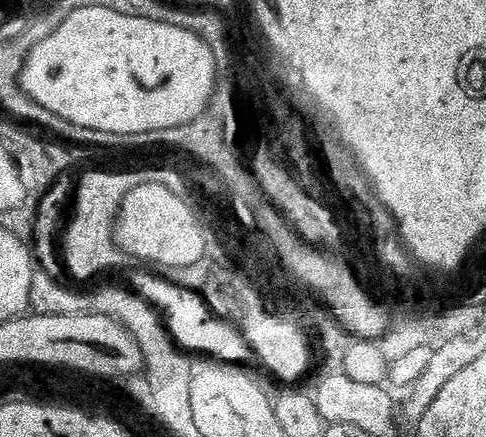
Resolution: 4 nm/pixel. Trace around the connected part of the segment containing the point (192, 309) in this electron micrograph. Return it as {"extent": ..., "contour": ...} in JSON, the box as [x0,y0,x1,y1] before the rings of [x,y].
{"extent":[134,276,253,366],"contour":[[[139,276],[134,287],[138,295],[165,317],[167,330],[180,349],[188,353],[204,352],[207,356],[215,356],[211,358],[227,366],[246,365],[246,360],[252,359],[253,353],[242,331],[236,325],[216,316],[199,297],[198,292],[191,292],[187,288],[179,287],[170,279],[167,280],[158,280],[155,276]]]}

